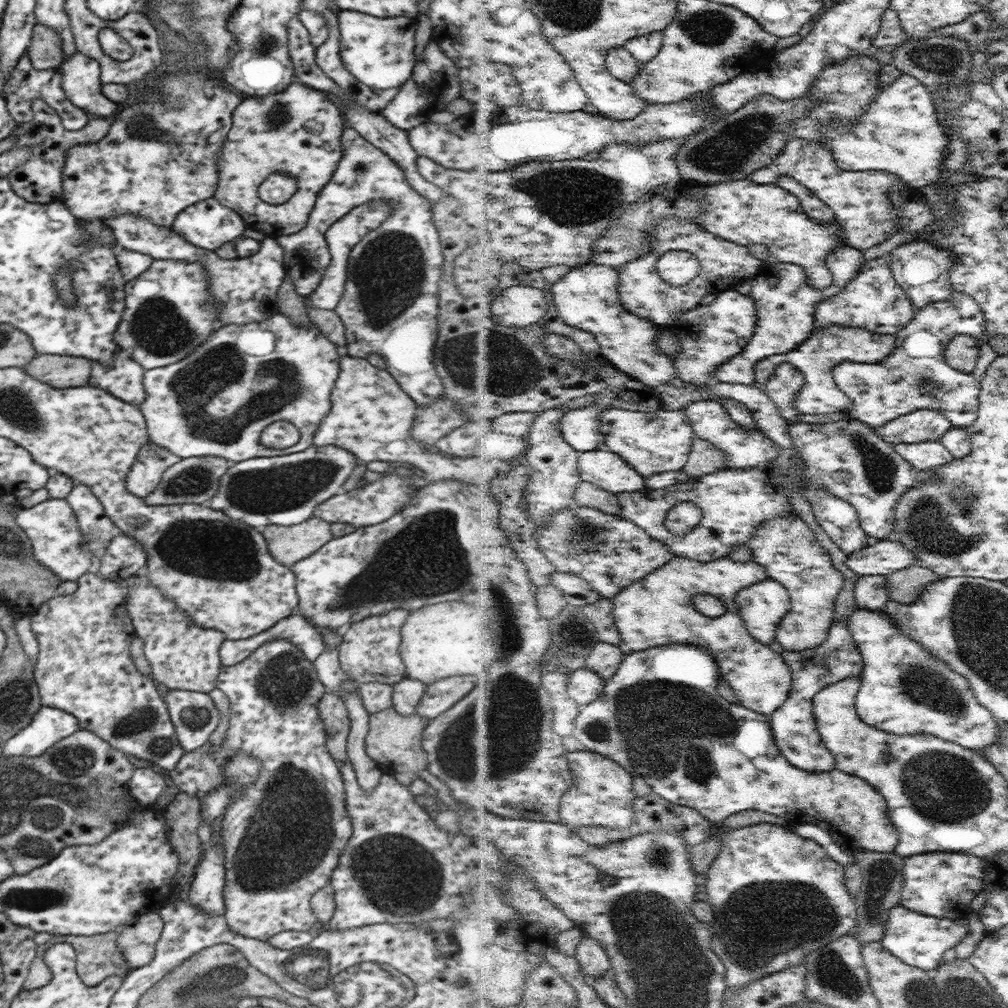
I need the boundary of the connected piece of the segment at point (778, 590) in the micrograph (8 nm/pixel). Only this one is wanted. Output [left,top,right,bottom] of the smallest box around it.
[736,578,792,644]

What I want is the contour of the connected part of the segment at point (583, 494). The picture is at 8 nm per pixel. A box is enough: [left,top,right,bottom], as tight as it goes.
[576,481,622,514]

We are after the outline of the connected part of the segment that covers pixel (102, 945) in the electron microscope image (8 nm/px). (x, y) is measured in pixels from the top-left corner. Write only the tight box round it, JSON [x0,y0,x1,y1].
[60,930,134,986]

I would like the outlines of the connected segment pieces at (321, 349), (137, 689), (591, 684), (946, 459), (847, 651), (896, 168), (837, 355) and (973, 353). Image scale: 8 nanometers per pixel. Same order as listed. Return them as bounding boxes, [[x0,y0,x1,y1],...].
[[138,314,341,463],[31,573,185,771],[569,668,608,708],[896,441,954,471],[772,618,867,773],[822,73,949,188],[757,325,898,414],[945,335,980,373]]

